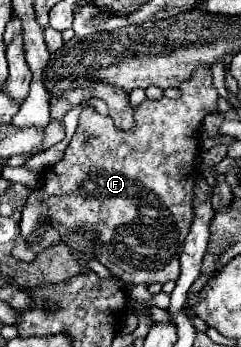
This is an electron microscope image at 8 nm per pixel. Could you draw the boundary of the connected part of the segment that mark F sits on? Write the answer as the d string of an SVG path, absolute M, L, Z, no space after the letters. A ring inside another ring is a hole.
M195 70L189 82L179 86L181 98L169 100L143 100L135 108L135 128L121 132L115 128L109 116L101 116L95 108L83 108L79 116L77 132L71 138L65 156L45 172L45 184L39 190L31 190L23 218L21 234L27 238L39 228L37 242L43 236L41 220L55 226L61 236L69 230L97 232L97 260L111 270L113 276L127 284L165 284L179 278L179 254L183 250L183 240L189 232L193 220L193 186L195 186L195 160L199 154L199 128L207 112L217 112L217 90L211 84L211 70Z

